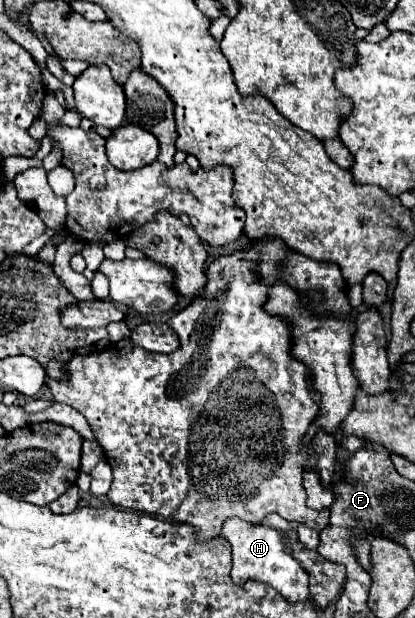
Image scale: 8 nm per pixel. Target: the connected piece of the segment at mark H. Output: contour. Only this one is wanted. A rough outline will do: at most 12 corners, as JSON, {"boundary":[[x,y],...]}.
{"boundary":[[225,520],[235,584],[261,580],[289,602],[309,598],[309,576],[281,534]]}

